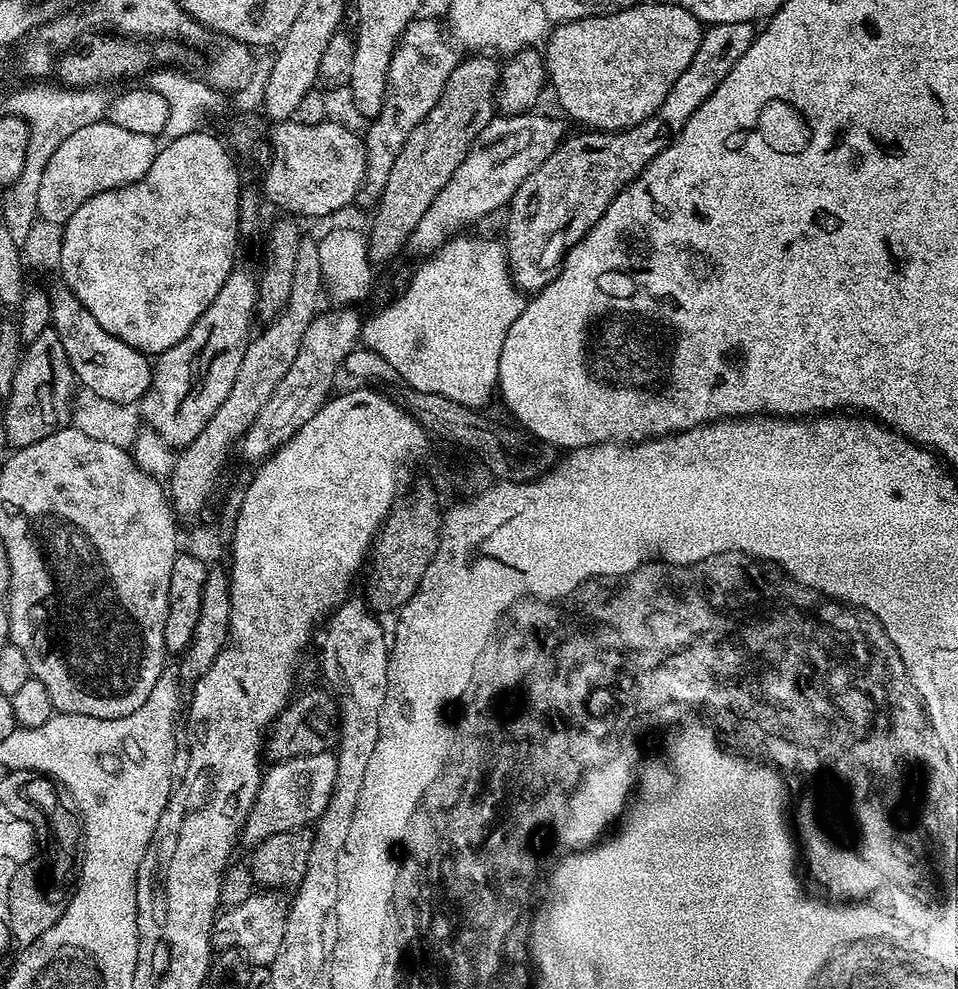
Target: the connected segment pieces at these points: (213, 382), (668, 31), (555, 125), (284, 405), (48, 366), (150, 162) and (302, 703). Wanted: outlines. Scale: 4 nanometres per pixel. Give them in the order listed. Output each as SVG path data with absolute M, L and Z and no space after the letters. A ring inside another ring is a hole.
M232 267L226 282L222 282L222 290L218 290L218 298L214 298L214 302L206 306L202 318L190 326L186 338L155 357L152 384L138 402L141 421L173 450L187 448L190 442L194 442L194 438L198 438L198 434L202 434L206 422L214 418L214 410L226 402L226 394L230 394L230 386L234 386L234 378L238 375L238 366L242 366L242 354L254 332L252 316L254 320L258 276L255 271L252 273L250 269L240 267Z
M678 2L672 4L644 4L611 12L605 16L587 16L559 24L548 34L543 45L542 59L547 79L552 80L556 100L569 121L577 120L580 126L598 132L621 132L650 118L666 102L674 82L682 78L682 70L694 62L698 46L704 37L700 19Z
M532 110L523 114L500 114L484 127L462 166L450 174L450 182L438 190L438 198L430 202L430 210L426 210L422 222L414 226L407 243L409 249L431 254L461 230L467 229L464 228L467 224L511 204L518 186L526 182L526 178L530 178L530 174L534 174L534 170L538 170L538 166L542 166L542 162L546 162L566 138L563 119L551 120L548 116L536 114Z
M344 306L340 312L321 311L310 322L306 334L302 334L302 346L298 346L298 354L294 354L294 362L290 370L286 370L282 382L270 394L270 402L262 406L258 418L246 430L238 445L238 456L244 460L263 462L272 453L282 447L314 414L318 414L320 407L333 395L332 383L336 380L336 371L341 371L344 360L357 347L362 336L362 316L356 313L352 306Z
M52 327L42 330L38 338L27 341L16 365L12 390L3 401L5 404L2 427L6 430L9 445L13 449L42 442L42 438L54 434L60 428L69 427L74 407L72 384L74 385L74 377L70 358L66 358L66 350L62 350L62 338L58 338ZM43 384L48 384L48 396L44 396L43 390L40 389Z
M107 122L81 123L70 138L66 138L66 142L54 150L50 162L46 162L38 189L39 219L43 223L45 220L48 224L62 226L71 218L74 210L78 210L82 202L94 198L94 194L138 182L138 178L142 178L142 174L154 166L157 151L157 137L150 134L133 134L131 130L122 130L122 126Z
M325 688L300 693L279 713L269 727L262 748L269 761L302 758L306 754L332 752L340 742L337 699Z

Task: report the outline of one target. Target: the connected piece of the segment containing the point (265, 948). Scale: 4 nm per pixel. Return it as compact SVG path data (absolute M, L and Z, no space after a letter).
M260 890L240 905L225 907L212 925L215 943L224 950L239 950L249 965L271 966L282 947L282 934L286 930L290 907L289 901L280 896L283 895L276 890Z

